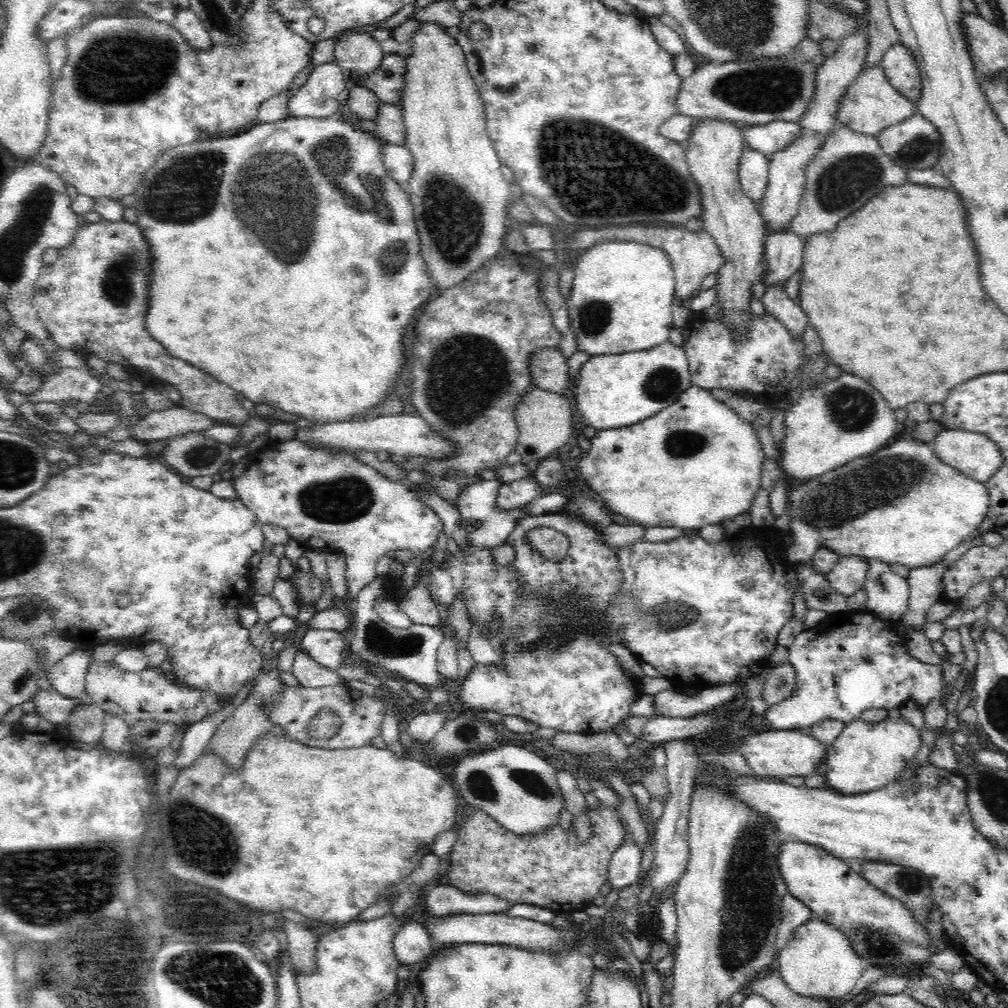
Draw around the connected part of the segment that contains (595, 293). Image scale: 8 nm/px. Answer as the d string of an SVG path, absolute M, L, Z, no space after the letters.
M606 242L584 250L575 262L574 272L574 285L566 308L578 351L592 357L604 353L633 353L670 340L672 330L677 328L672 319L676 280L670 259L662 249L636 242Z

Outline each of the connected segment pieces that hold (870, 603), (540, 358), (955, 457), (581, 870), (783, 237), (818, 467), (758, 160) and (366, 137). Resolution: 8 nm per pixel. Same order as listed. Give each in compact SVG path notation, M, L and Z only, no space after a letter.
M868 559L863 589L867 592L865 611L878 614L880 620L900 622L906 614L909 582L890 569L889 564Z
M538 349L529 360L529 373L533 384L545 391L562 394L572 379L568 374L567 358L560 349Z
M944 429L931 443L944 464L981 483L987 483L1003 465L999 446L985 434Z
M602 804L599 809L588 808L587 816L591 822L593 835L587 841L580 841L576 839L574 827L566 831L558 825L535 835L516 835L506 830L484 811L474 808L462 828L456 831L458 838L448 856L450 862L447 862L450 864L448 866L450 882L464 893L490 893L512 902L512 905L531 904L564 914L582 911L586 906L600 901L600 886L607 882L609 859L620 844L629 839L626 824L622 822L618 809Z
M782 230L765 238L765 286L783 286L787 280L801 270L805 241L792 230Z
M842 371L840 377L836 379L820 380L817 387L811 389L804 387L800 398L786 410L784 424L786 429L781 455L777 458L778 466L790 482L798 483L829 473L848 464L854 458L884 449L898 428L894 411L890 409L888 401L884 400L882 394L874 386L870 386L870 383L864 382L863 378L856 378L856 375L846 371Z
M744 145L744 152L739 160L739 181L744 193L754 202L755 206L763 199L768 186L770 157Z
M336 115L328 118L306 116L286 117L281 121L257 124L234 134L222 134L222 138L216 138L216 140L196 140L192 144L184 144L184 146L176 146L172 150L166 150L162 156L158 156L156 164L153 164L148 169L148 172L144 174L144 178L142 178L142 182L140 182L140 186L136 188L136 192L133 192L137 200L137 203L133 206L137 212L135 223L141 228L153 256L151 273L149 274L150 300L145 318L146 330L152 335L152 338L160 342L172 356L180 358L180 360L211 374L220 382L237 390L238 393L242 393L248 400L255 402L255 404L268 404L274 408L280 408L284 412L297 414L298 418L306 418L313 422L318 421L321 424L323 422L353 421L351 418L356 414L366 412L368 409L382 403L387 396L394 392L393 387L396 384L398 374L400 374L401 366L404 364L402 337L406 326L413 319L412 314L414 314L414 310L420 312L420 308L433 297L433 280L430 278L427 264L421 256L420 237L414 220L412 203L407 195L406 187L400 185L388 174L384 166L382 145L372 132L358 129L350 124L350 122L346 122Z

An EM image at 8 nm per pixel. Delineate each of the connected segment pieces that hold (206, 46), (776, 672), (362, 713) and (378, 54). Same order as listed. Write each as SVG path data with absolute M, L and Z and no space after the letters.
M179 9L173 28L180 32L188 46L200 51L212 49L213 43L210 33L191 9Z
M788 662L770 665L764 684L762 698L767 706L780 704L796 694L796 669Z
M343 681L320 688L286 685L279 699L269 708L270 722L277 724L290 739L306 746L330 750L370 745L372 738L380 736L384 722L382 703Z
M347 29L336 39L334 61L347 76L352 72L362 76L374 73L385 58L381 43L368 33L358 34Z

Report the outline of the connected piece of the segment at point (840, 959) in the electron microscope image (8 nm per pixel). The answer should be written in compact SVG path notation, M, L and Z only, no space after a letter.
M819 917L793 930L786 946L779 949L774 971L794 993L816 999L843 998L851 994L863 974L862 958L852 948L849 938Z

